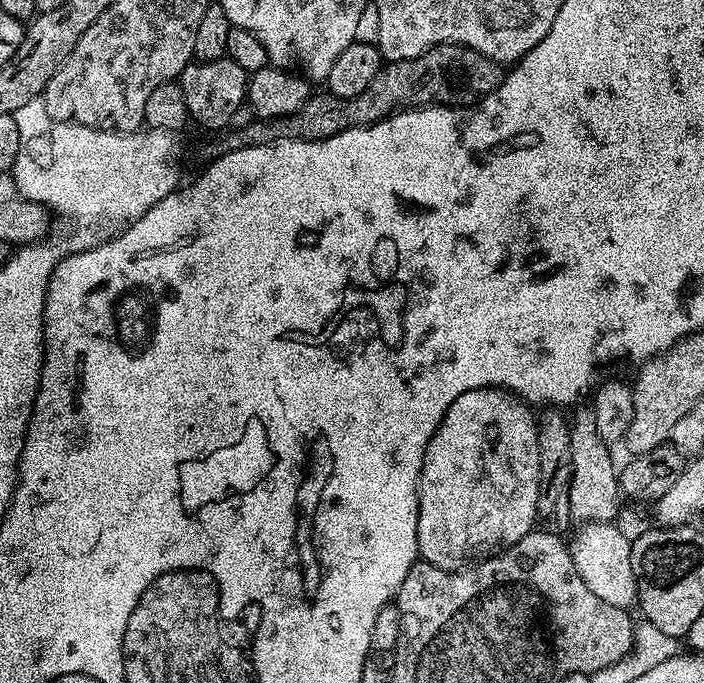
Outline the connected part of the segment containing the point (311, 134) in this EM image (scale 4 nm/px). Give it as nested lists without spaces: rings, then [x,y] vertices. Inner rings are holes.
[[[439,44],[418,54],[418,58],[385,63],[374,82],[370,82],[370,86],[366,86],[366,90],[362,90],[362,94],[354,98],[338,98],[331,94],[309,95],[298,111],[271,122],[253,119],[253,124],[246,125],[241,132],[225,131],[217,135],[220,136],[217,140],[210,141],[204,152],[208,158],[215,158],[250,144],[273,144],[274,141],[283,139],[321,140],[334,134],[342,134],[342,130],[361,128],[385,120],[393,112],[405,108],[427,108],[430,104],[472,106],[491,94],[503,82],[505,75],[505,69],[501,65],[486,58],[486,54],[478,50],[468,48],[465,44]]]

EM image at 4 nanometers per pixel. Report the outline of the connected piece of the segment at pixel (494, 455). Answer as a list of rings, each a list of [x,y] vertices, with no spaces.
[[[479,388],[462,394],[450,406],[450,410],[442,418],[434,438],[426,446],[424,465],[420,471],[420,501],[418,502],[418,556],[425,564],[433,564],[447,572],[460,570],[465,567],[464,560],[479,562],[487,560],[489,556],[495,556],[497,552],[518,542],[527,532],[533,531],[532,524],[538,517],[540,506],[540,479],[538,478],[538,420],[533,409],[525,404],[519,396],[503,388]]]

